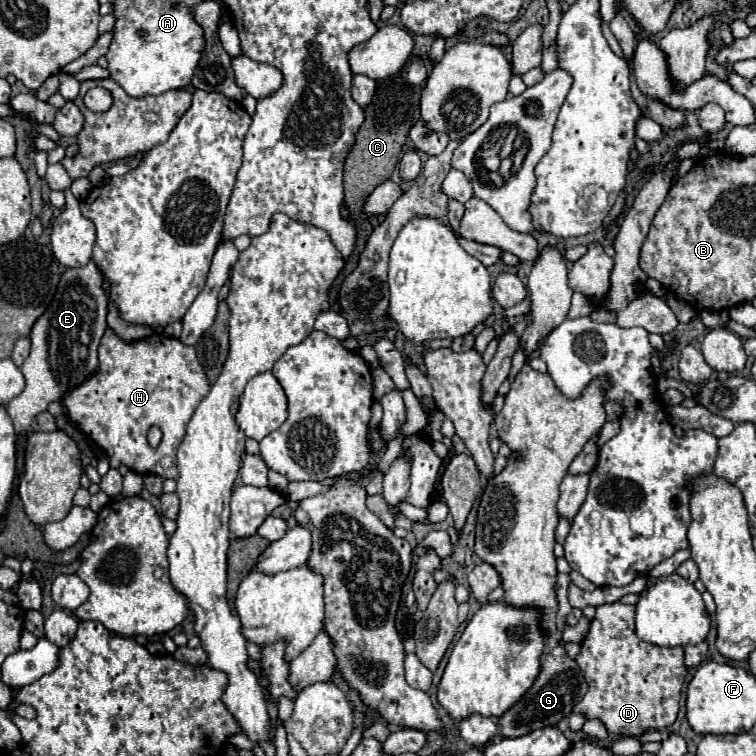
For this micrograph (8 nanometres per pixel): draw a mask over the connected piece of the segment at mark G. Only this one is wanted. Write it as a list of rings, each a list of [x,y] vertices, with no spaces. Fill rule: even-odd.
[[[557,644],[543,656],[541,672],[539,672],[535,684],[525,692],[525,696],[513,708],[509,708],[501,718],[497,718],[497,726],[505,738],[519,738],[537,728],[557,726],[563,718],[567,718],[571,714],[573,696],[583,694],[583,692],[587,692],[587,682],[579,670],[579,666],[575,664],[575,660],[571,660],[565,654],[563,646]]]

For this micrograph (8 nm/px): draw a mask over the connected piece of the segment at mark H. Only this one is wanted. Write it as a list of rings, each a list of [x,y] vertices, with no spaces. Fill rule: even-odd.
[[[107,328],[99,344],[97,372],[71,390],[63,398],[63,404],[69,420],[107,452],[111,468],[125,464],[139,474],[157,474],[177,480],[177,446],[185,436],[187,422],[209,388],[209,378],[193,346],[185,346],[177,338],[161,332],[153,332],[143,340],[125,342]],[[151,426],[159,426],[163,432],[159,448],[149,448],[147,444],[147,430]],[[165,458],[171,458],[171,466],[167,468],[163,466]]]

